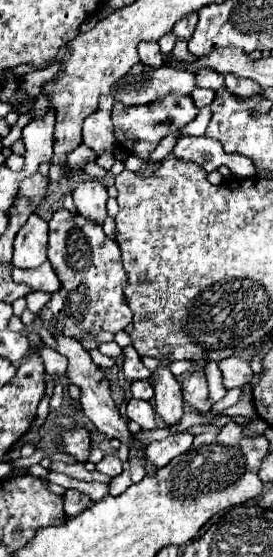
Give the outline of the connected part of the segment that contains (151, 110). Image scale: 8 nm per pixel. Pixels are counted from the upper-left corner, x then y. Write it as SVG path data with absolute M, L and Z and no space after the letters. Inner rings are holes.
M167 94L165 98L145 104L145 106L123 106L121 102L115 102L113 106L113 126L115 126L115 144L119 150L133 154L137 158L147 160L149 154L157 148L157 144L189 124L197 116L197 106L193 104L193 98L187 94Z

